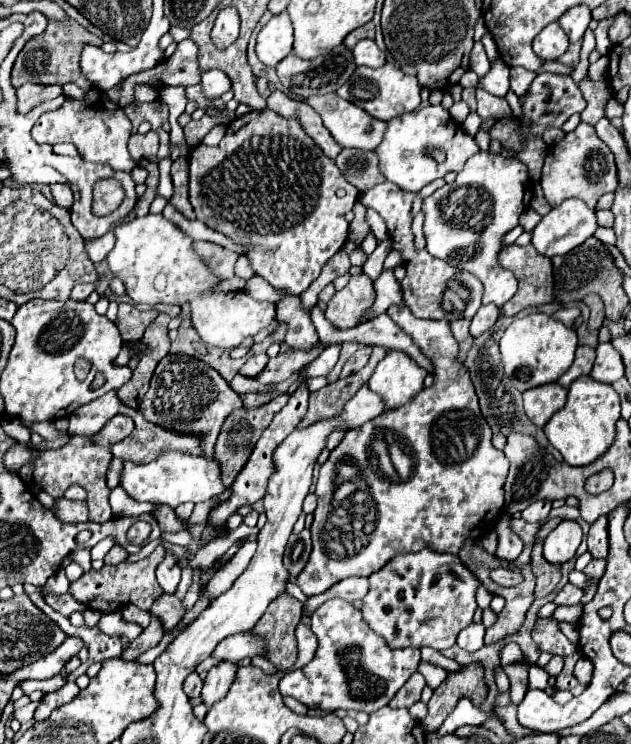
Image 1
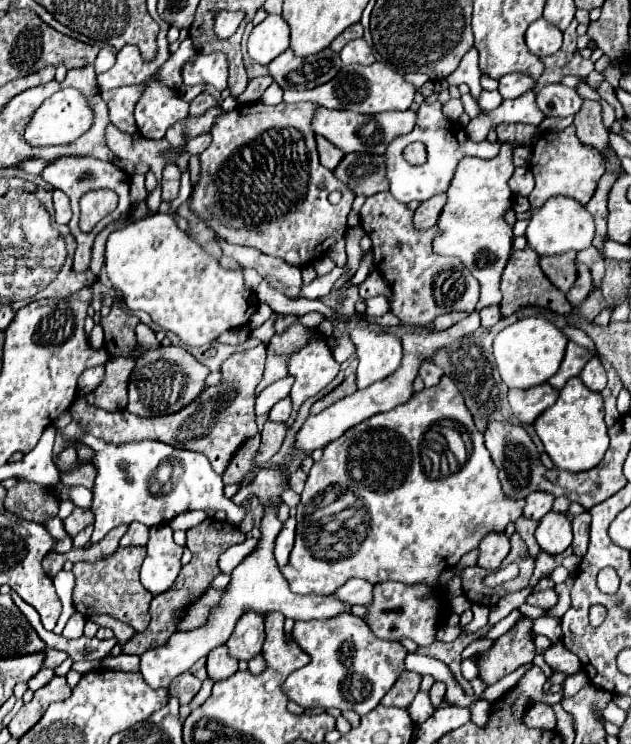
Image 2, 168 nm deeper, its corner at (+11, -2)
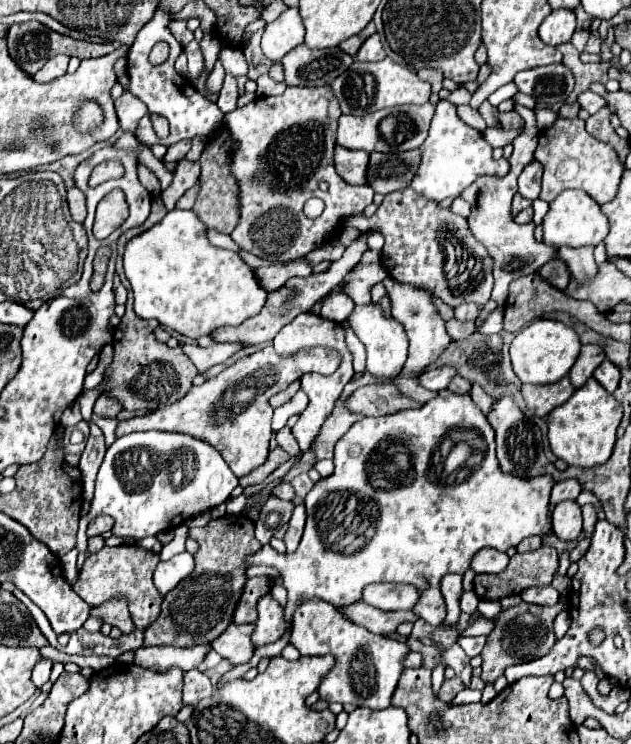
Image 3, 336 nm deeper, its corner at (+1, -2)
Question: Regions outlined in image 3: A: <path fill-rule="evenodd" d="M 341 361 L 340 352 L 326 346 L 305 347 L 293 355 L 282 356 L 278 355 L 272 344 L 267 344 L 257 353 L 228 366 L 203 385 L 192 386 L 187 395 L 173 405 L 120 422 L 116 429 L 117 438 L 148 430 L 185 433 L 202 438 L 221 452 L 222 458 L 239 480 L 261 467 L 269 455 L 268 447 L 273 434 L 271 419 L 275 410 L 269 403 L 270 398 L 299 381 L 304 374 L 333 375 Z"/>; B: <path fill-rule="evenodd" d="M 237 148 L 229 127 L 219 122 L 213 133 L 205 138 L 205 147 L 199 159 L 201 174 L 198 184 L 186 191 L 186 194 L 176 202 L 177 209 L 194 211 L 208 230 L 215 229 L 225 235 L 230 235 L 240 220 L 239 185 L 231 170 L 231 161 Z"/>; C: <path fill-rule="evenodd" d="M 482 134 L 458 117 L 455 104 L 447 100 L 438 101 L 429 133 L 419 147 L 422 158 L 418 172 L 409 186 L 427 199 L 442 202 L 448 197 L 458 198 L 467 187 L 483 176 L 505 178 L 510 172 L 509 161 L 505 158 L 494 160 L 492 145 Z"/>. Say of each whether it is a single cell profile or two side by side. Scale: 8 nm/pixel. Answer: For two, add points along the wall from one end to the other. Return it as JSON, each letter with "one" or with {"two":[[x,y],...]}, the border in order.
{"A":"one","B":{"two":[[198,183],[197,194],[191,206],[192,209]]},"C":"one"}

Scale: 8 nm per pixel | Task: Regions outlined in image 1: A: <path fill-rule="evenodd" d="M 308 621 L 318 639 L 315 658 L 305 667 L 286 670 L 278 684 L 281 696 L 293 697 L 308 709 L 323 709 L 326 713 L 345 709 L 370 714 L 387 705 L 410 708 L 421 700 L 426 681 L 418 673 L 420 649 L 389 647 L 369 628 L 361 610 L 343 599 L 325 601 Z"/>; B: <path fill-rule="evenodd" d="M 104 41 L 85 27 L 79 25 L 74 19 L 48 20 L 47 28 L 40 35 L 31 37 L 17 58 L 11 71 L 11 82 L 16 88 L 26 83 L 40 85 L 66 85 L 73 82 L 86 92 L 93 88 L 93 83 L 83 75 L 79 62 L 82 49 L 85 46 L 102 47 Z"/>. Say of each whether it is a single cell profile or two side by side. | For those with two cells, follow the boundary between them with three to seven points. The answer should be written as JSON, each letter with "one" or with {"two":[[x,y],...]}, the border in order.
{"A":{"two":[[417,672],[396,691],[388,704]]},"B":"one"}

